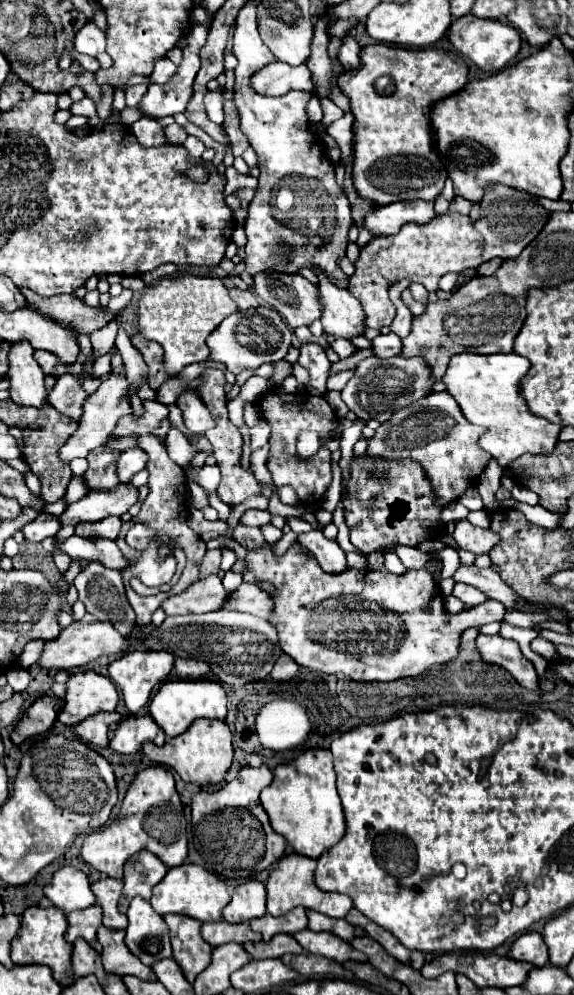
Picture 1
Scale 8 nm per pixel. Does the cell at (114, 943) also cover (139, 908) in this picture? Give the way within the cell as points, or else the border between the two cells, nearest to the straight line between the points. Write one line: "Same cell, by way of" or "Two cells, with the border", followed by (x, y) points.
Two cells, with the border (125, 930), (126, 947), (144, 965), (152, 966)

